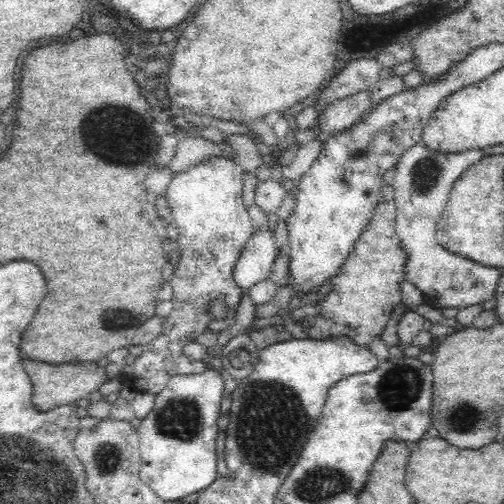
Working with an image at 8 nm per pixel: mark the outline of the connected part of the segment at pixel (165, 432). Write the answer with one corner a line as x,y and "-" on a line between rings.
208,365
200,374
177,374
172,376
166,388
155,396
154,406
150,413
143,418
136,429
139,436
141,465
139,477
162,500
180,501
188,494
194,494
203,488
208,488
219,474
216,469
216,435
218,434
218,417
220,402
224,395
226,374
220,373

